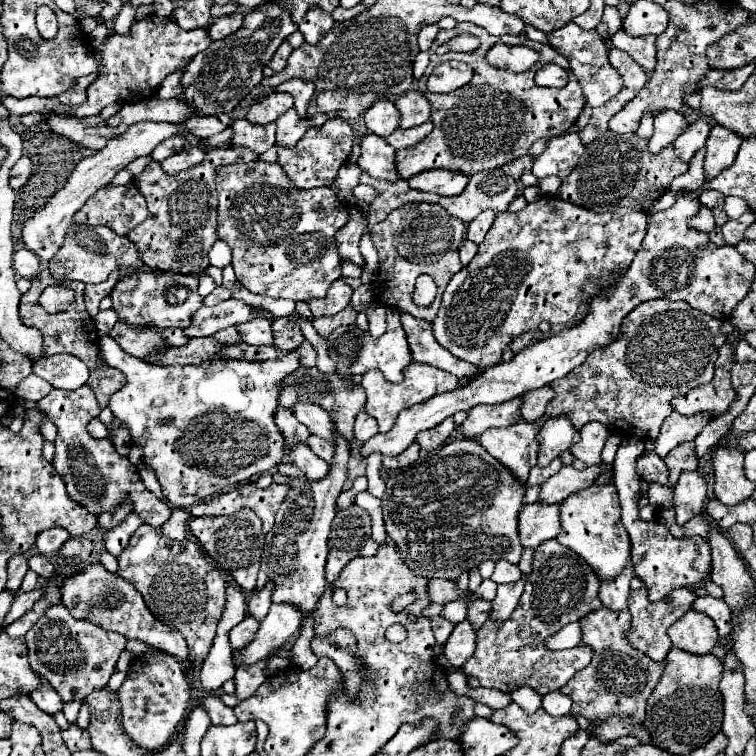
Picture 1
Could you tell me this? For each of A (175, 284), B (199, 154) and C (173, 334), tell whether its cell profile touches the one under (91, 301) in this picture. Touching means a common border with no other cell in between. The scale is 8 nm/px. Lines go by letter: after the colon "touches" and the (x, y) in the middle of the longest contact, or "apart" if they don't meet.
A: touches (115, 283)
B: apart
C: apart

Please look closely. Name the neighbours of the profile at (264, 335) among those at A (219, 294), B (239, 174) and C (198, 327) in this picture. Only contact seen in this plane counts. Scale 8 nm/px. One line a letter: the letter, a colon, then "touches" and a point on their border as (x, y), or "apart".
A: apart
B: apart
C: touches (250, 320)

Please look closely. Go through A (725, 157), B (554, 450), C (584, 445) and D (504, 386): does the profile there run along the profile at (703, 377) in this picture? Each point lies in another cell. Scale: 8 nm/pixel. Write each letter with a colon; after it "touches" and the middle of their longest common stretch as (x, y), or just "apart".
A: apart
B: touches (568, 419)
C: touches (596, 421)
D: touches (622, 322)

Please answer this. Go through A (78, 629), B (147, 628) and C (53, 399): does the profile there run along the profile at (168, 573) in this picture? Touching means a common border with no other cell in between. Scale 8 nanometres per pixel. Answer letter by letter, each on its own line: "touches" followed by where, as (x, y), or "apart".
A: apart
B: touches (155, 615)
C: touches (151, 525)

